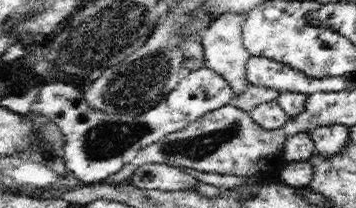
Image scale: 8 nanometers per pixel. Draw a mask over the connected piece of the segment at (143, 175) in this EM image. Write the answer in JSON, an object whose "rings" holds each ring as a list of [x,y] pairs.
{"rings":[[[148,164],[139,167],[130,181],[138,189],[162,191],[196,190],[201,184],[184,169],[166,164]]]}

